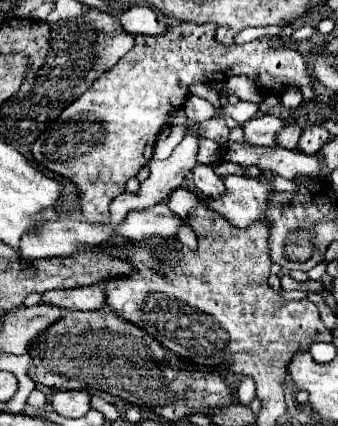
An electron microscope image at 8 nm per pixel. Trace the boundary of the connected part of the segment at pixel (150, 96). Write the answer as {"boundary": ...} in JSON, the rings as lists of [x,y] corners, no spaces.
{"boundary":[[[174,24],[166,28],[166,34],[162,36],[142,36],[136,34],[134,36],[134,48],[118,60],[118,64],[114,64],[110,70],[106,70],[106,74],[102,74],[98,80],[94,80],[94,86],[90,86],[90,90],[86,90],[76,102],[72,102],[70,106],[66,106],[66,110],[62,110],[62,114],[58,116],[56,122],[52,122],[52,126],[48,126],[42,136],[32,144],[32,156],[34,160],[68,178],[70,182],[76,184],[78,192],[80,192],[80,206],[82,206],[82,214],[88,222],[106,222],[106,218],[110,216],[108,206],[110,202],[124,192],[124,186],[128,182],[128,178],[136,176],[140,172],[140,168],[144,168],[154,152],[154,142],[160,134],[160,130],[168,124],[170,114],[174,114],[182,102],[186,102],[188,98],[188,86],[196,80],[196,82],[216,82],[216,80],[224,80],[230,76],[248,76],[256,82],[258,88],[262,88],[262,92],[266,94],[276,94],[282,92],[286,86],[312,86],[312,78],[308,76],[308,68],[304,58],[284,46],[280,50],[272,50],[268,46],[270,38],[256,38],[248,44],[232,44],[232,46],[224,46],[218,44],[214,40],[214,24]]]}

